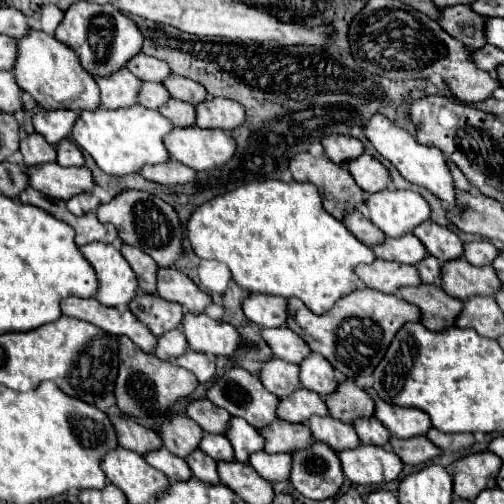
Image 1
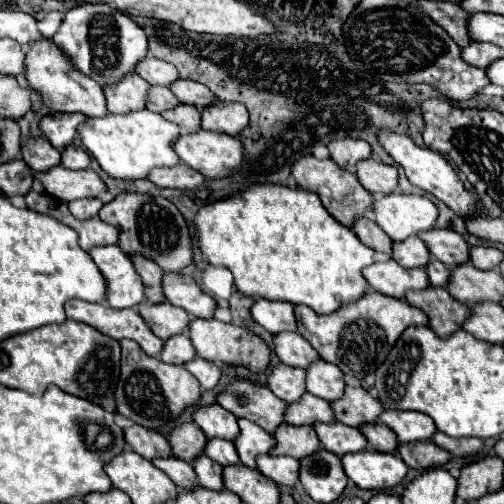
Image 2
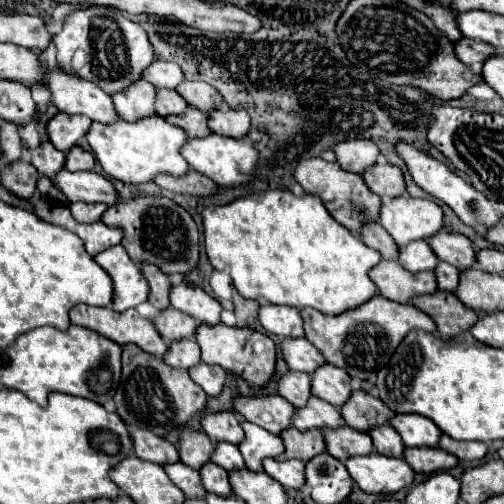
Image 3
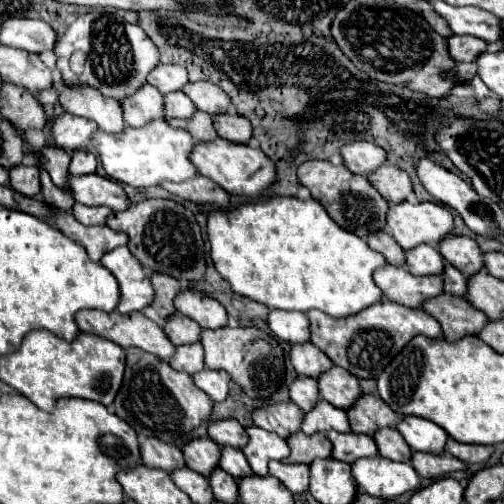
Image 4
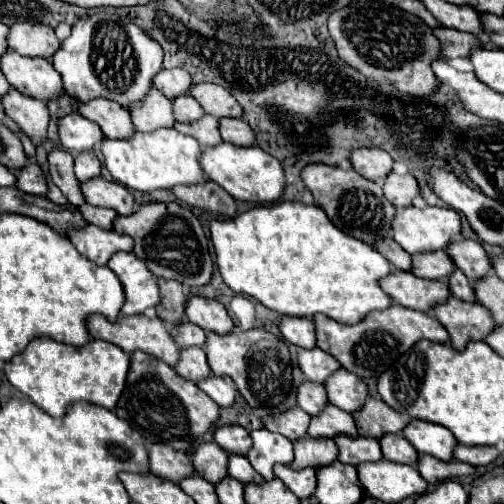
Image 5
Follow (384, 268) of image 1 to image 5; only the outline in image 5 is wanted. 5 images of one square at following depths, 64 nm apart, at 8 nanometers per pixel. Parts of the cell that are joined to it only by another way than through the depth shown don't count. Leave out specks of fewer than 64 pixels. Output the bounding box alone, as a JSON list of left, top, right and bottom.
[380,270,450,312]

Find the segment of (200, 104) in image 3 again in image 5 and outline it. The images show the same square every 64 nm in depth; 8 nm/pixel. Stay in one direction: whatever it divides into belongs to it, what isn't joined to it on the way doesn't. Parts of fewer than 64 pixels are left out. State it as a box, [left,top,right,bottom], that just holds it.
[190,82,244,118]

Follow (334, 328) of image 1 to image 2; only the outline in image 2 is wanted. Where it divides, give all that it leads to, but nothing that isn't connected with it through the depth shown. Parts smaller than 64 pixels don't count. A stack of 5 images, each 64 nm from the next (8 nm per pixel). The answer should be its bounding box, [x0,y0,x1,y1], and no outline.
[294,290,428,378]

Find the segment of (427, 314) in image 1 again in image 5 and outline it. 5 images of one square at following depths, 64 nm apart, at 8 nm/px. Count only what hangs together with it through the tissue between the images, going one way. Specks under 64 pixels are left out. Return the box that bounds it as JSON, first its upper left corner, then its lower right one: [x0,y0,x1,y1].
[432,296,494,348]

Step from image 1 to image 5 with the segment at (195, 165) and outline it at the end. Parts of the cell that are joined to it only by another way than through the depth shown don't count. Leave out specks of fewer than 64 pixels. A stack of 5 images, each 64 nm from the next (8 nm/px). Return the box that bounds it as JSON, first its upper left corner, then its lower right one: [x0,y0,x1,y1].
[200,142,284,204]

